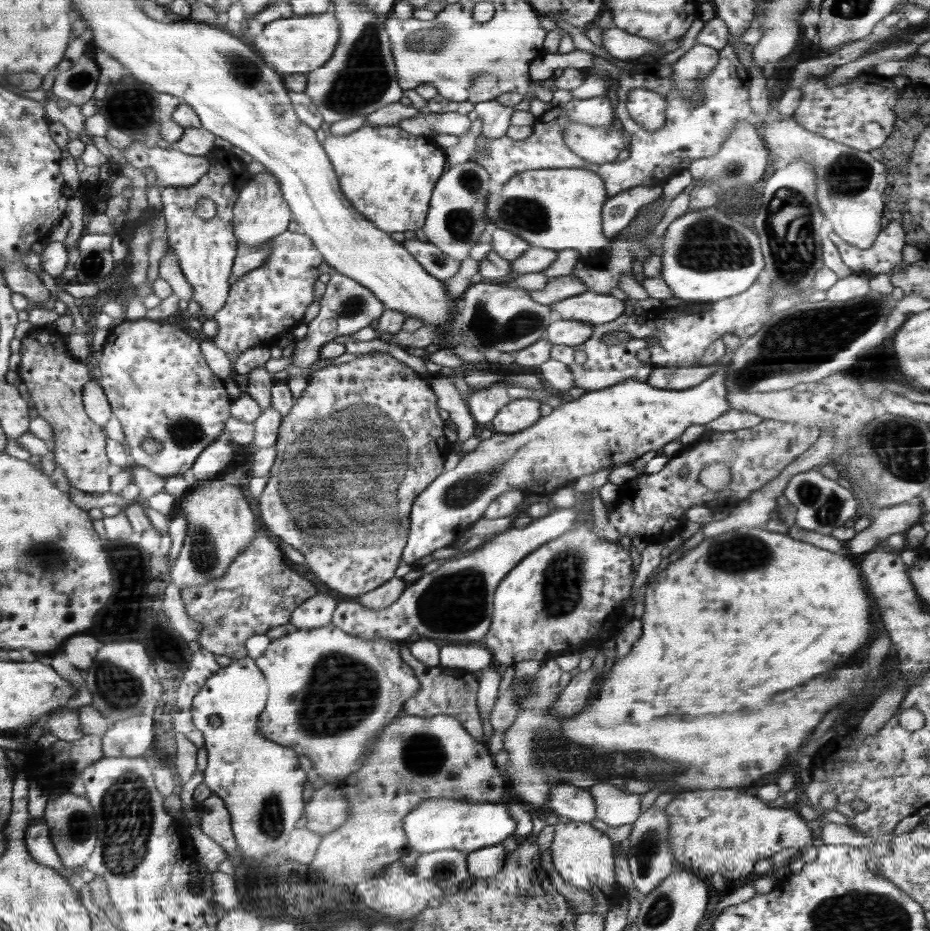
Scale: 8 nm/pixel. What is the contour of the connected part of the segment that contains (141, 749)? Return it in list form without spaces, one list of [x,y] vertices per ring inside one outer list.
[[[144,714],[118,721],[104,737],[106,757],[139,757],[150,754],[148,750],[156,742],[154,718]]]

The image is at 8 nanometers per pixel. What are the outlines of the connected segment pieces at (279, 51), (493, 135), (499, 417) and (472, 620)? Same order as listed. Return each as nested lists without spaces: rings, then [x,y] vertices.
[[[331,9],[320,14],[294,15],[270,22],[262,29],[262,34],[248,42],[259,54],[265,54],[265,62],[278,73],[308,74],[330,61],[341,38],[339,32],[339,22]]]
[[[496,100],[478,102],[474,111],[483,120],[481,134],[484,139],[500,139],[511,128],[510,118],[514,108],[506,107]]]
[[[519,398],[503,406],[491,420],[489,428],[494,433],[518,433],[540,420],[540,401]]]
[[[573,507],[556,508],[554,514],[532,520],[525,528],[510,528],[496,538],[492,536],[472,554],[446,561],[438,570],[408,584],[400,598],[386,609],[376,611],[358,602],[340,602],[331,625],[365,639],[404,640],[412,634],[422,634],[442,644],[477,643],[487,636],[493,623],[493,596],[500,582],[524,556],[572,528],[577,513]]]

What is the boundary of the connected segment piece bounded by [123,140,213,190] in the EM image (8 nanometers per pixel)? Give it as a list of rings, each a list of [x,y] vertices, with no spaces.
[[[137,140],[123,154],[134,167],[151,167],[163,190],[192,186],[213,169],[213,162],[206,156],[192,156],[176,147],[164,149],[157,145],[148,148]]]

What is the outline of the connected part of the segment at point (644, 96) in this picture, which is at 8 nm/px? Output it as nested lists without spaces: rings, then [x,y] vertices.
[[[638,88],[630,91],[626,110],[629,110],[630,118],[650,132],[662,129],[666,122],[666,99],[650,90]]]

